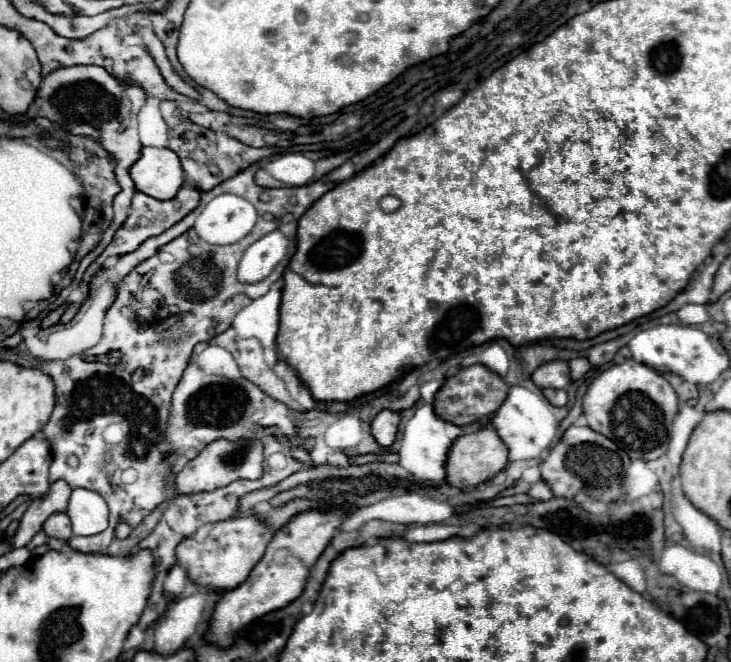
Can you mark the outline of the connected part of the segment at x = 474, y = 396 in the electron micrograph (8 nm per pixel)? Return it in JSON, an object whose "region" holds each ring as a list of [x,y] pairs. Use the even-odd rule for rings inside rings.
{"region":[[[472,364],[472,366],[462,368],[454,376],[450,376],[444,382],[444,386],[436,392],[434,412],[442,420],[448,420],[448,422],[458,424],[458,426],[466,426],[466,424],[470,424],[474,420],[482,420],[482,418],[492,416],[500,408],[506,394],[508,394],[508,384],[504,382],[502,376],[490,372],[482,364]]]}

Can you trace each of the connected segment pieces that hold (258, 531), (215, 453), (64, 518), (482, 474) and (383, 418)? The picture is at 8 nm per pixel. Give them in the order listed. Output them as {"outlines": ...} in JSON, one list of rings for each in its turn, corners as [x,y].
{"outlines":[[[[242,516],[216,522],[210,536],[204,542],[186,538],[176,548],[176,558],[188,570],[188,576],[196,584],[206,584],[212,590],[232,590],[246,580],[254,564],[264,556],[266,544],[272,540],[274,530],[258,516]]],[[[214,440],[210,442],[196,458],[192,458],[176,476],[176,492],[178,494],[196,494],[196,492],[210,492],[222,486],[228,486],[234,480],[248,478],[256,480],[264,474],[264,454],[260,440]]],[[[56,512],[52,516],[48,516],[48,520],[44,522],[44,532],[48,536],[60,538],[60,540],[70,540],[72,538],[72,528],[70,528],[70,518],[66,512]]],[[[492,424],[484,426],[478,432],[472,434],[464,434],[460,436],[450,452],[448,452],[448,462],[446,462],[446,480],[458,488],[464,486],[476,486],[480,482],[490,480],[494,474],[498,474],[504,466],[508,464],[508,448],[502,442],[502,438],[498,436],[498,432],[494,430]]],[[[380,410],[372,420],[372,434],[380,446],[390,446],[396,438],[400,414],[394,410]]]]}

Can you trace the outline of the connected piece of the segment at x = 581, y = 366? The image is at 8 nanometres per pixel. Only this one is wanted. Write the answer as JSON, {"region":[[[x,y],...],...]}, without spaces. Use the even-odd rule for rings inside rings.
{"region":[[[574,358],[574,360],[570,360],[570,376],[572,376],[572,380],[578,380],[588,370],[590,370],[588,358]]]}

